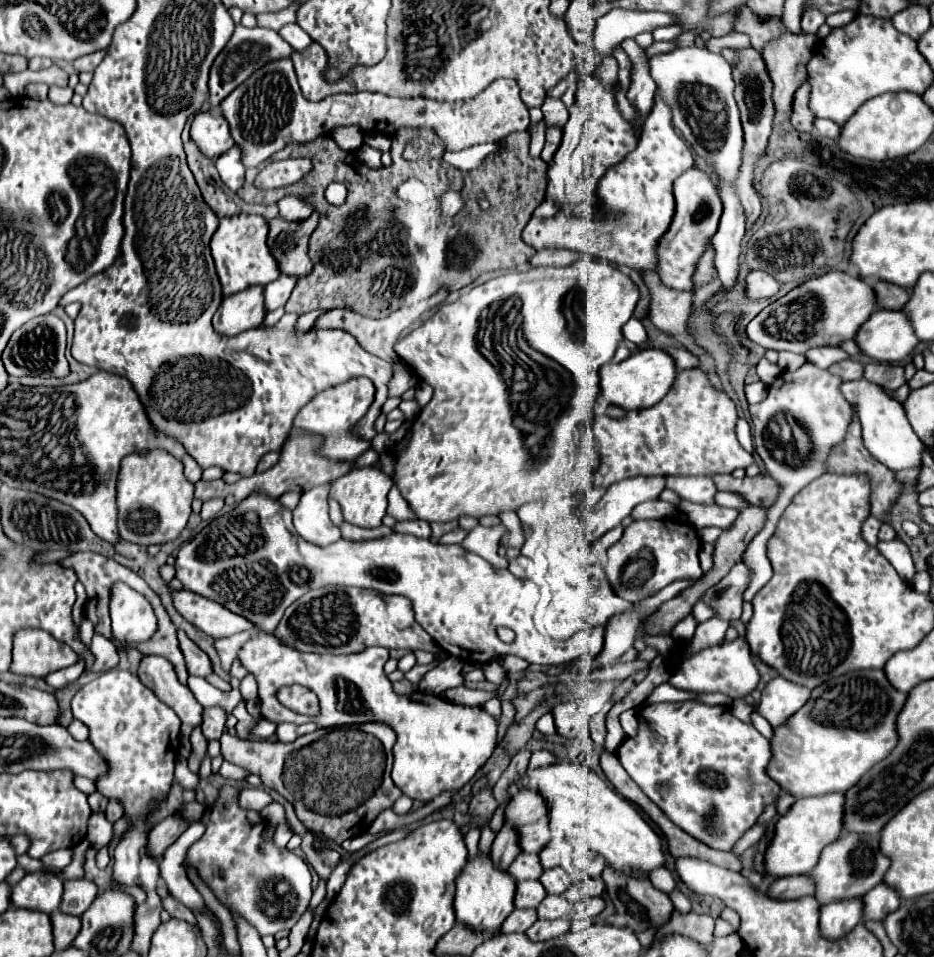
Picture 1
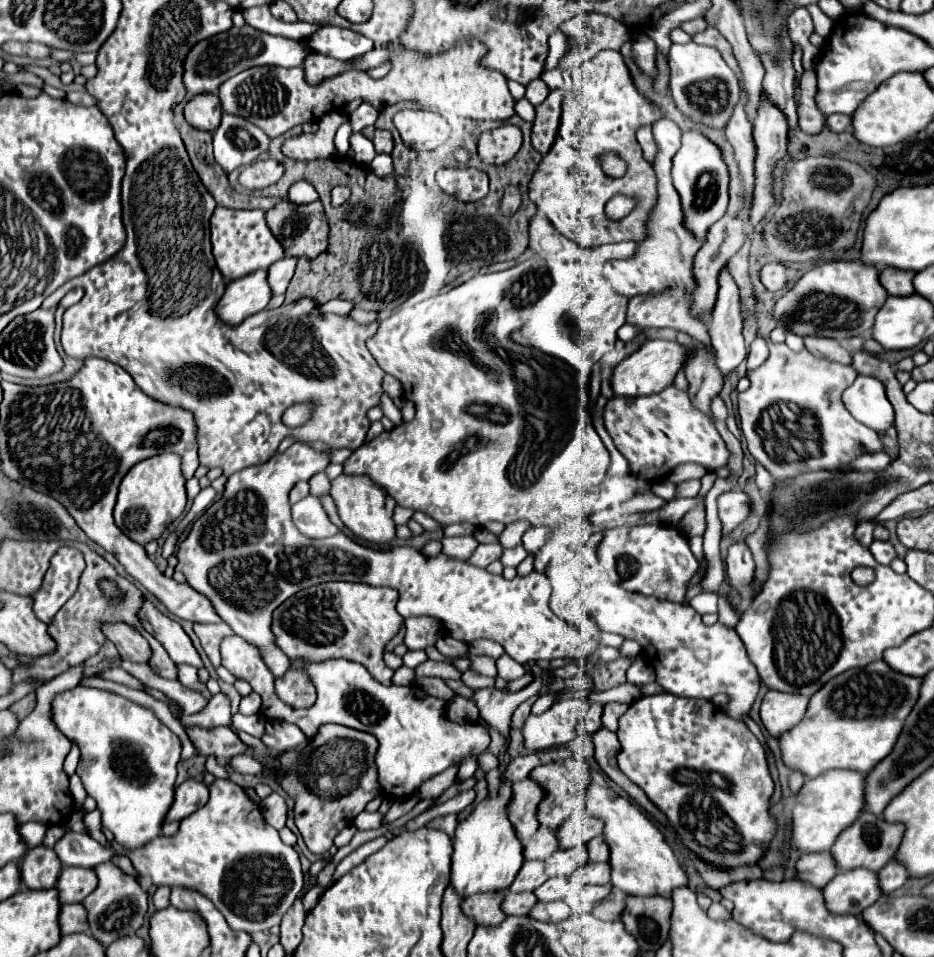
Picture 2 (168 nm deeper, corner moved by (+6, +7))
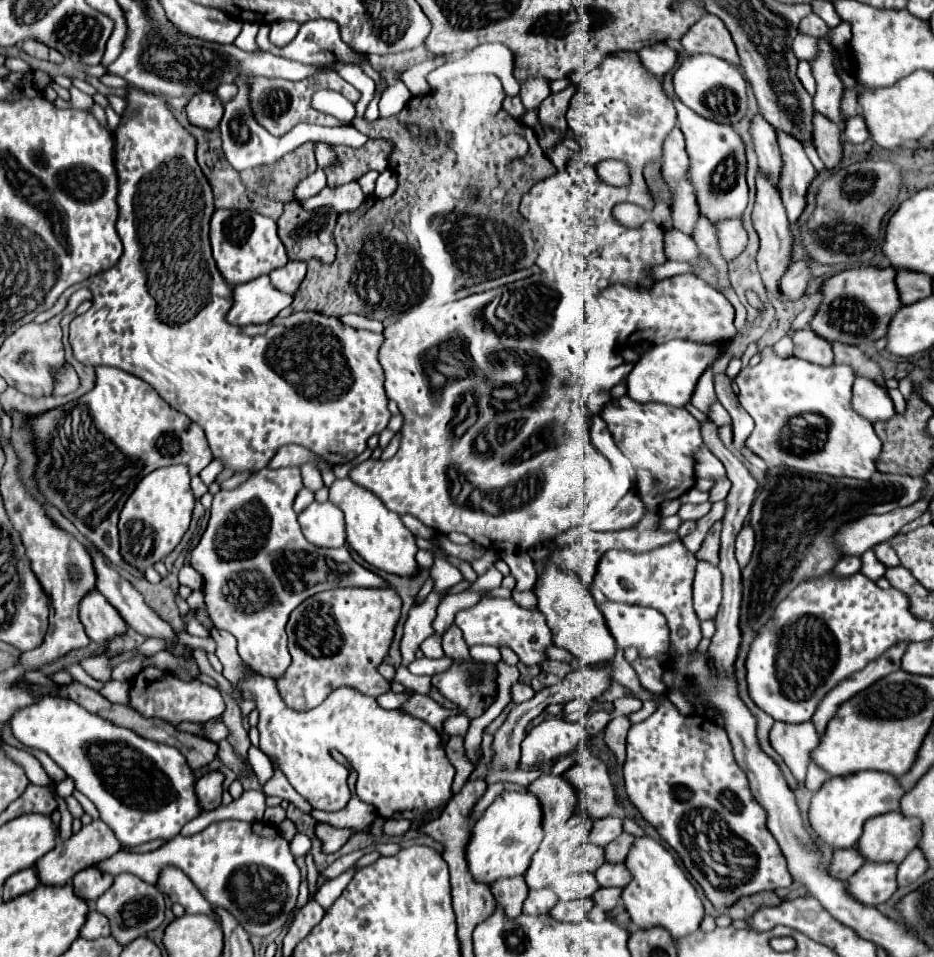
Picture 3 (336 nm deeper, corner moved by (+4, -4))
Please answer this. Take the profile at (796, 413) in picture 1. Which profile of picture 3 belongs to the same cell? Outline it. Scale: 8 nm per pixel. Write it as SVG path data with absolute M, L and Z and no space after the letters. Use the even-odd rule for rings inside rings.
M774 347L762 349L762 361L756 367L744 367L734 379L740 387L738 401L754 419L754 431L746 439L746 449L764 459L774 467L790 467L810 473L826 473L834 477L854 477L870 479L878 469L878 455L882 451L882 441L878 439L870 421L856 415L850 407L852 383L856 379L854 371L846 365L820 367L798 357L778 357Z

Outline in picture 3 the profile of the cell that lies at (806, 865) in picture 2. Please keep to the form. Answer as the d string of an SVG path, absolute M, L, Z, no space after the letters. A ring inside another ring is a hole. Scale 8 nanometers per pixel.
M840 849L834 853L828 871L830 875L834 875L834 879L840 881L848 881L850 875L854 875L858 871L858 867L862 867L864 859L858 855L856 849Z

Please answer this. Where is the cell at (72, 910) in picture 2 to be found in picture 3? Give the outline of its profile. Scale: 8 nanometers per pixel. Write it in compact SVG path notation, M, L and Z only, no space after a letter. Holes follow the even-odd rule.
M90 905L90 911L88 911L88 915L86 915L86 923L82 925L80 937L98 939L98 937L108 937L108 935L110 935L108 919L106 919L104 915L100 915L100 913Z

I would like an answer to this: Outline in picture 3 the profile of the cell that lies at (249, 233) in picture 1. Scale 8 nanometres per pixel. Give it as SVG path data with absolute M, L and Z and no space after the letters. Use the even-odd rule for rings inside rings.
M218 209L210 223L210 241L216 265L228 285L248 283L254 277L268 275L270 271L288 263L284 245L276 233L276 221L252 211Z

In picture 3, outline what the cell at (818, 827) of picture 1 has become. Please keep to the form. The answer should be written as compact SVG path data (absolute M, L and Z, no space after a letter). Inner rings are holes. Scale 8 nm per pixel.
M858 771L846 777L832 777L812 797L812 803L808 809L810 827L814 829L820 841L824 841L834 849L854 847L862 835L864 821L882 813L898 811L902 795L904 791L898 785L896 777L888 773Z

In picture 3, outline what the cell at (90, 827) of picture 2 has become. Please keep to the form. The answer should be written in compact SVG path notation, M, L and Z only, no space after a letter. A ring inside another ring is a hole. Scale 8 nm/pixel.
M96 819L90 825L84 825L68 841L64 841L64 843L58 841L52 851L48 851L44 857L38 859L38 863L36 863L38 879L40 879L42 885L48 885L48 887L64 887L72 881L72 877L78 871L82 871L82 869L98 863L98 861L104 861L104 859L112 857L120 847L122 845L120 845L118 839L114 839L114 833L110 831L110 827L104 821Z

